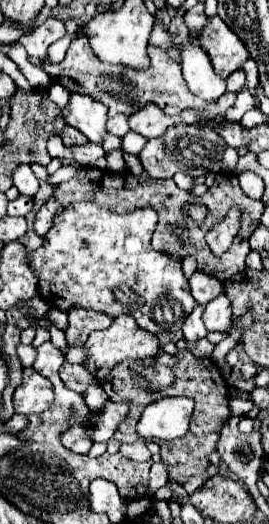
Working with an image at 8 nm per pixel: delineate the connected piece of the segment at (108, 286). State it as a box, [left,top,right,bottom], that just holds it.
[29,201,199,335]

